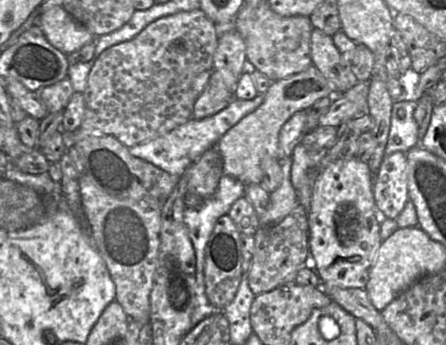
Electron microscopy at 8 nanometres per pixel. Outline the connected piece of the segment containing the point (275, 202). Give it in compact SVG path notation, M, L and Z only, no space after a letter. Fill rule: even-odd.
M285 157L280 161L282 181L280 186L270 193L267 211L259 219L260 226L280 221L300 204L297 191L291 182L292 157Z

